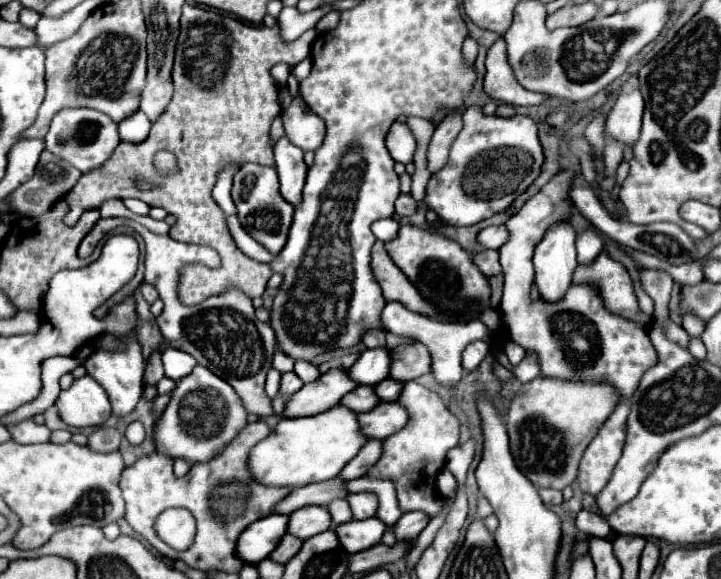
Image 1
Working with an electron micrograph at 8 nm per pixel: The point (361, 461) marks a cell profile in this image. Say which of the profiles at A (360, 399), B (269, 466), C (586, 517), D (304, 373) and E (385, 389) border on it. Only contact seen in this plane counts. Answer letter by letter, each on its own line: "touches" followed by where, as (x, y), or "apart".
A: apart
B: touches (352, 457)
C: apart
D: apart
E: apart

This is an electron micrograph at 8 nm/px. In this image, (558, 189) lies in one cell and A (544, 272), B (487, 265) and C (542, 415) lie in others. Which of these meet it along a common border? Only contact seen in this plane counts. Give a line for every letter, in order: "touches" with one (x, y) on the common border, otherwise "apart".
A: touches (540, 241)
B: touches (499, 261)
C: touches (584, 381)

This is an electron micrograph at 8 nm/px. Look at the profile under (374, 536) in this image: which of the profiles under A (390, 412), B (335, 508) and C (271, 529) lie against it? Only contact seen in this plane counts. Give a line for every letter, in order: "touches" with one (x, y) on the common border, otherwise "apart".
A: apart
B: touches (342, 522)
C: apart

